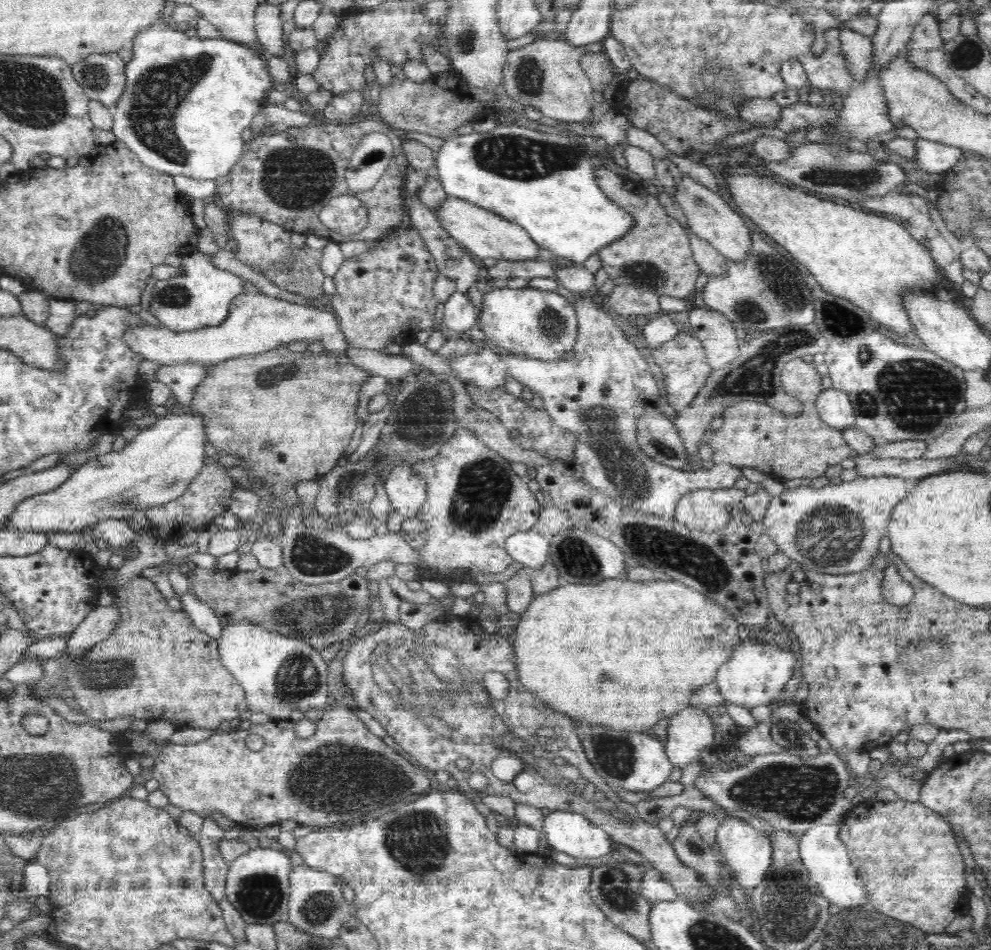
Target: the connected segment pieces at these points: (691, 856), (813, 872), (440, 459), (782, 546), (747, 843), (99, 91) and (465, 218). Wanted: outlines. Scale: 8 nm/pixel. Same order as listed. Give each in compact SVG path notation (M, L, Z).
M693 811L686 824L680 828L678 837L672 842L672 846L676 855L678 855L678 859L684 865L688 865L698 872L698 877L702 881L717 887L724 882L718 866L720 862L714 855L713 847L708 846L702 840L696 829L695 825L699 814L700 812Z
M816 824L800 836L799 853L802 863L808 869L810 880L819 887L822 896L829 904L834 904L840 909L860 908L868 904L868 894L864 884L858 880L858 874L854 874L847 848L840 841L839 825L824 826Z
M466 427L455 430L452 438L442 445L436 456L416 462L415 469L428 483L425 505L414 514L429 526L419 533L425 540L425 544L417 550L421 555L421 564L418 566L420 577L433 576L441 579L449 575L457 578L472 573L500 574L506 571L513 563L505 550L506 538L520 530L534 529L541 513L536 495L530 491L527 479L519 477L509 460L490 449L488 443L482 442Z
M857 476L852 481L828 484L817 489L810 486L784 489L779 496L771 497L761 522L765 528L764 533L777 544L779 552L786 554L787 559L802 570L829 575L854 575L865 572L873 565L880 540L887 534L890 515L897 503L902 502L910 491L910 482L896 476Z
M724 818L721 820L720 828L716 832L716 848L720 848L722 856L730 864L728 868L734 870L737 887L739 890L753 891L765 880L766 871L772 864L772 843L765 834L752 828L752 824L746 824L746 820L738 818Z
M117 52L91 54L85 61L76 62L70 68L74 79L82 86L86 97L90 98L90 100L100 102L109 108L114 108L121 101L122 94L126 89L126 63Z
M456 197L446 198L434 211L441 226L458 241L462 248L478 258L495 258L498 261L536 261L541 246L518 224L505 220L495 213L482 209L468 201Z

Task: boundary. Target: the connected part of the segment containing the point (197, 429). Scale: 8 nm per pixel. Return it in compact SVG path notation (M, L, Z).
M167 414L165 417L157 420L155 423L151 424L144 432L140 431L134 440L131 440L121 451L112 451L108 454L101 454L95 459L90 459L86 464L78 467L74 472L63 482L58 488L46 492L44 494L37 494L36 496L26 498L17 505L17 508L13 511L12 516L8 518L8 526L14 527L22 532L29 533L48 533L48 532L70 532L78 533L84 531L93 530L94 526L100 524L102 521L112 521L114 518L116 520L125 521L126 518L132 518L132 514L136 510L143 510L146 513L147 509L156 508L157 506L166 505L168 502L176 500L185 494L186 490L189 488L193 480L198 476L204 466L204 442L207 442L207 436L204 434L204 416L202 414Z

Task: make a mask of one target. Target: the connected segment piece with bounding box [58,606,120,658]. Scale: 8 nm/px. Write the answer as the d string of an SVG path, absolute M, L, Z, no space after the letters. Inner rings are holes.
M96 606L90 612L89 617L84 618L78 629L74 630L74 633L70 635L67 646L58 655L80 658L86 648L90 650L90 646L107 640L119 620L119 610L114 606Z

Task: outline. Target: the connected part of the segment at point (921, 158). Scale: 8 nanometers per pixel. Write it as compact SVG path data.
M916 139L917 156L914 162L925 174L944 173L956 168L962 160L968 160L972 155L966 155L960 148L931 142L925 139Z

